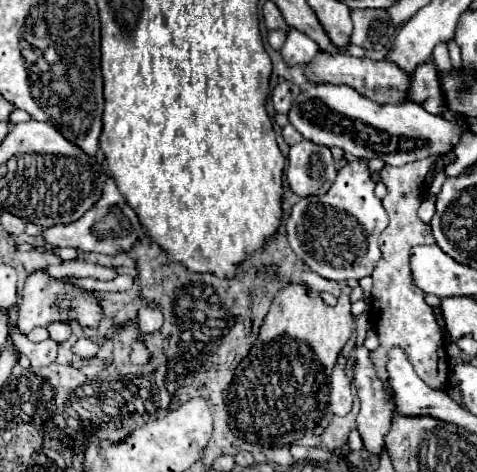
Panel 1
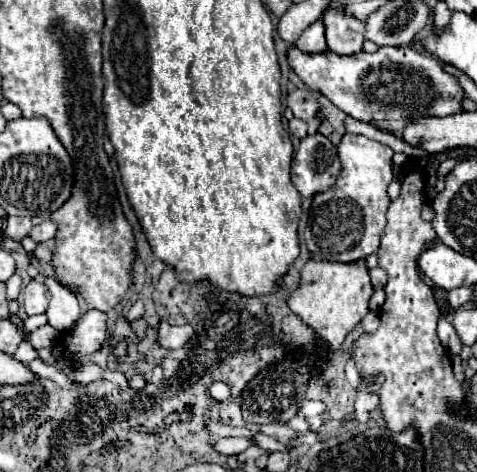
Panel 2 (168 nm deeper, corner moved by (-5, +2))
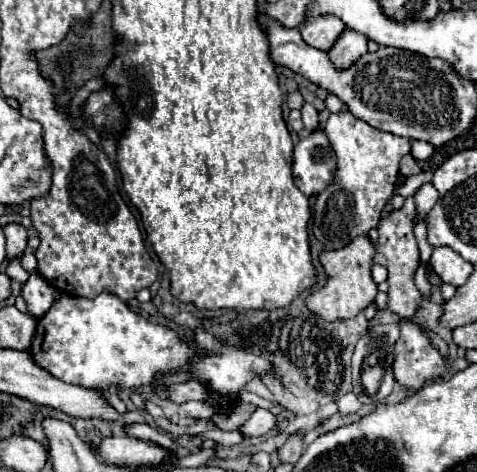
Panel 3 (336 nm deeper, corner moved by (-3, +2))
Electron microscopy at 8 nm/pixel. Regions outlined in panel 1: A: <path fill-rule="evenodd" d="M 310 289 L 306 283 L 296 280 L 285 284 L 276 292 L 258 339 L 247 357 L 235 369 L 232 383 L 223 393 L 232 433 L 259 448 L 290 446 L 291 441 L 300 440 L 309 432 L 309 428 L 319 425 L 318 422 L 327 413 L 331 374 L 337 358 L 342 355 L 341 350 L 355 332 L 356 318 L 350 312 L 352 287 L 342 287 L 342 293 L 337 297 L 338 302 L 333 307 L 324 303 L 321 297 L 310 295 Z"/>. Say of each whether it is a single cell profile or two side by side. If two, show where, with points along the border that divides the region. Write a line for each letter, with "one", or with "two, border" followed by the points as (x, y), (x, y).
A: one

